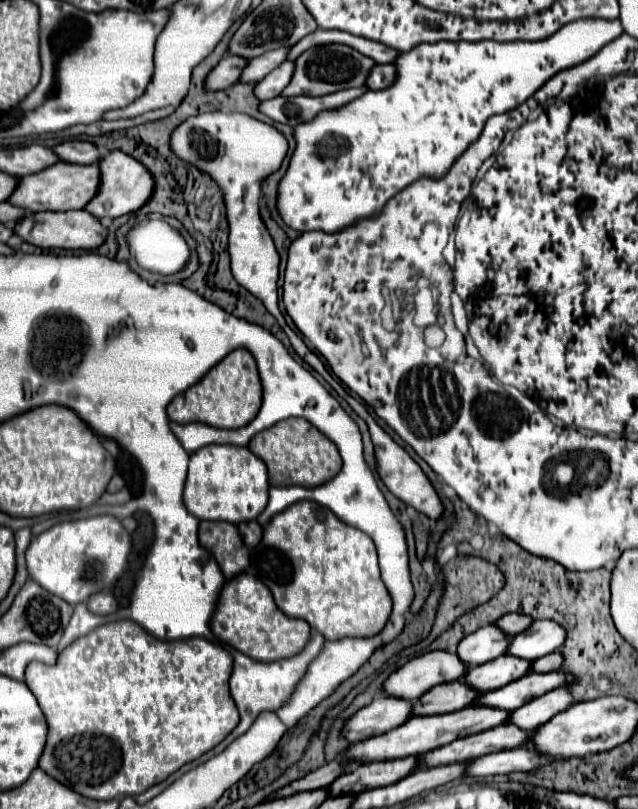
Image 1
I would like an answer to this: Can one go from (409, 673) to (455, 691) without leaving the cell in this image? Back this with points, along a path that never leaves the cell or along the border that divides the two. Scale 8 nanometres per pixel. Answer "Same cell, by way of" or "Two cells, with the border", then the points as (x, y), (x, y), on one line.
Two cells, with the border (414, 702), (418, 701), (434, 686), (463, 679)

